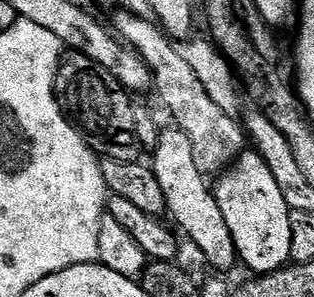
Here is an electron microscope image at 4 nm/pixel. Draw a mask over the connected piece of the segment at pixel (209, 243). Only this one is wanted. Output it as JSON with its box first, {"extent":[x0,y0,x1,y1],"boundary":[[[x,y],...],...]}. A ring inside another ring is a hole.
{"extent":[152,126,239,268],"boundary":[[[169,126],[156,136],[156,143],[152,153],[152,169],[160,187],[164,192],[166,199],[166,212],[175,220],[173,223],[180,229],[181,235],[191,240],[196,247],[202,251],[202,256],[214,268],[230,268],[233,264],[239,263],[237,248],[233,242],[233,236],[228,230],[228,223],[224,220],[224,215],[217,205],[217,198],[214,197],[211,185],[208,183],[207,177],[203,176],[200,170],[196,170],[196,161],[192,159],[192,142],[188,142],[188,134],[184,134],[184,130],[180,130],[176,126]]]}

